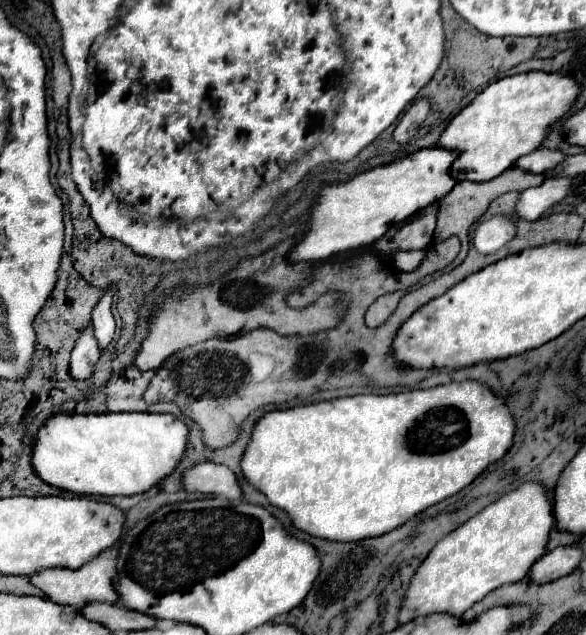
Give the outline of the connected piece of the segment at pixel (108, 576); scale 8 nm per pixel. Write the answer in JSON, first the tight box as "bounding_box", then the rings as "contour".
{"bounding_box":[29,548,117,608],"contour":[[[107,548],[101,554],[97,554],[95,558],[91,558],[89,562],[85,562],[79,570],[47,568],[47,570],[31,574],[29,582],[33,586],[37,586],[39,590],[43,590],[47,594],[47,598],[55,604],[69,604],[73,608],[81,608],[81,606],[85,606],[89,602],[95,602],[95,600],[99,600],[99,602],[117,602],[117,594],[111,586],[111,580],[113,580],[113,574],[115,574],[115,560],[117,560],[117,550]]]}

